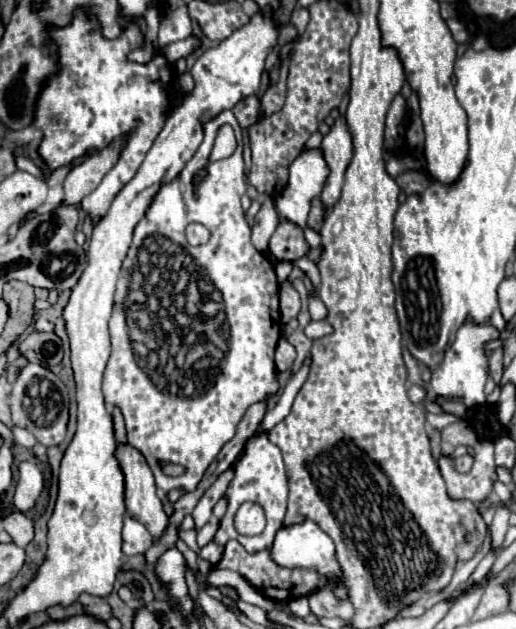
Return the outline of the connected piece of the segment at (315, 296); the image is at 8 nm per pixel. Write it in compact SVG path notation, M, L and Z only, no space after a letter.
M307 276L303 278L303 281L308 290L309 313L311 319L315 321L325 320L328 310L319 297L320 288L315 288Z

